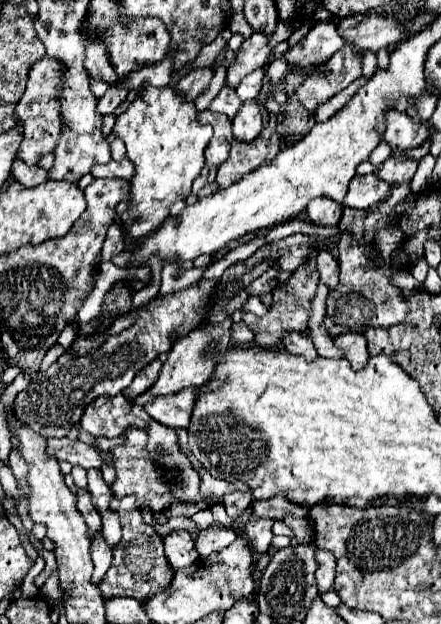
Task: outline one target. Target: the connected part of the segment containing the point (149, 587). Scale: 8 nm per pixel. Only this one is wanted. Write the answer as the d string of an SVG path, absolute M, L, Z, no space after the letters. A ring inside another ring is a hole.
M120 498L112 500L110 508L120 516L122 524L122 540L114 548L114 558L112 566L108 568L104 580L100 582L100 590L104 598L114 598L114 596L132 596L138 598L140 602L148 600L154 592L164 590L172 578L174 570L166 562L164 548L162 548L162 538L154 532L152 526L148 526L140 514L140 510L134 506L134 498ZM120 564L124 568L120 568Z

